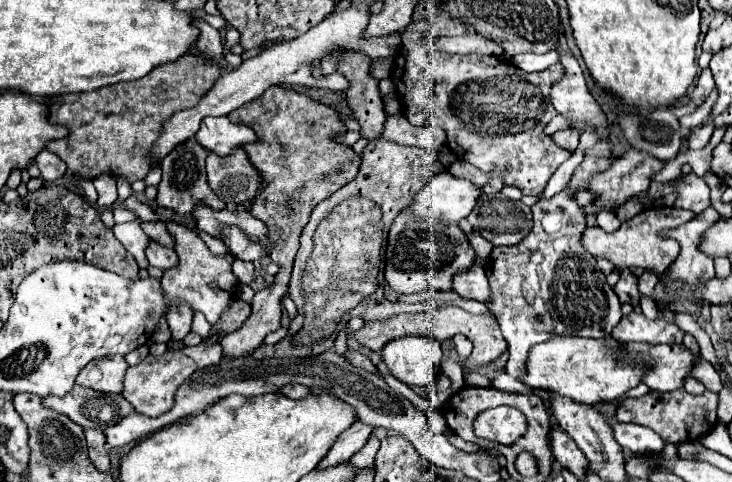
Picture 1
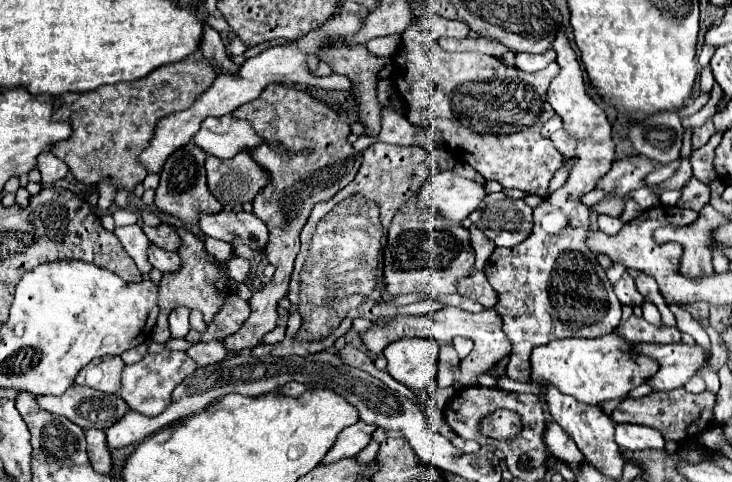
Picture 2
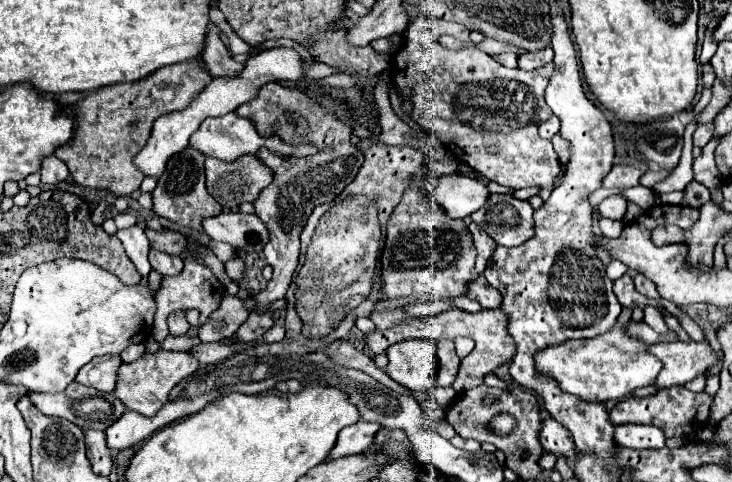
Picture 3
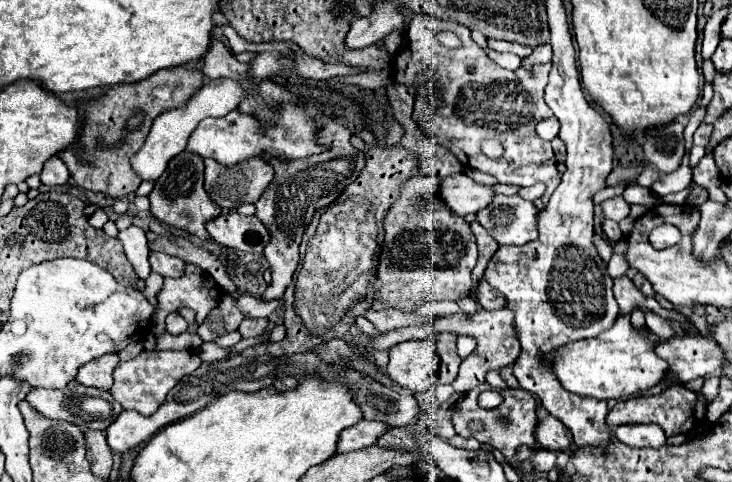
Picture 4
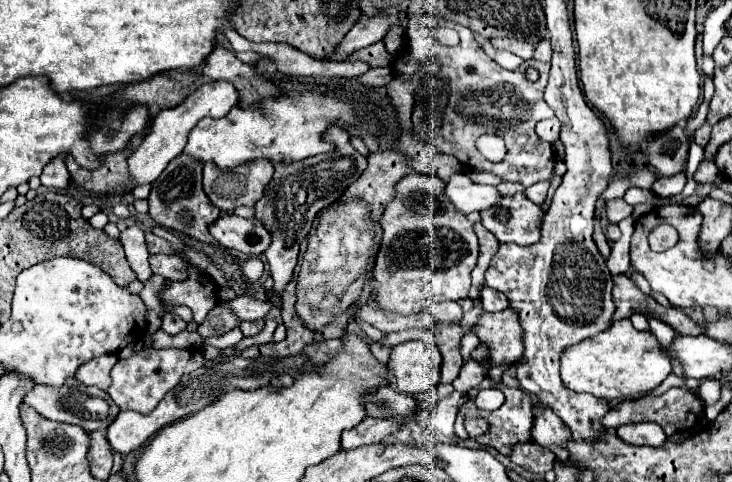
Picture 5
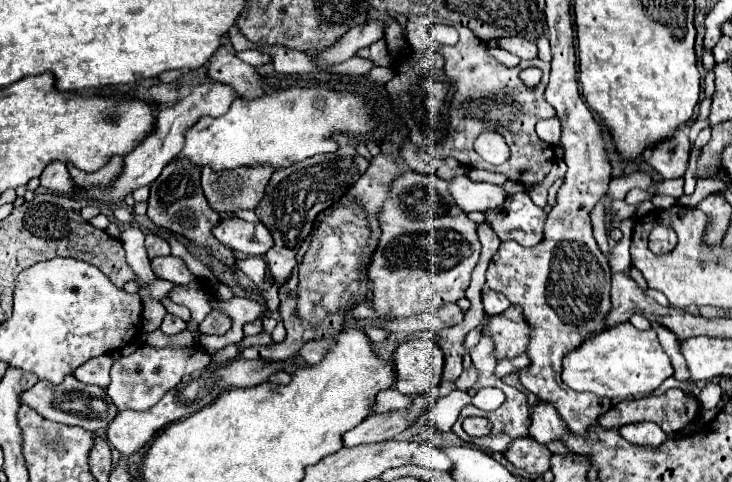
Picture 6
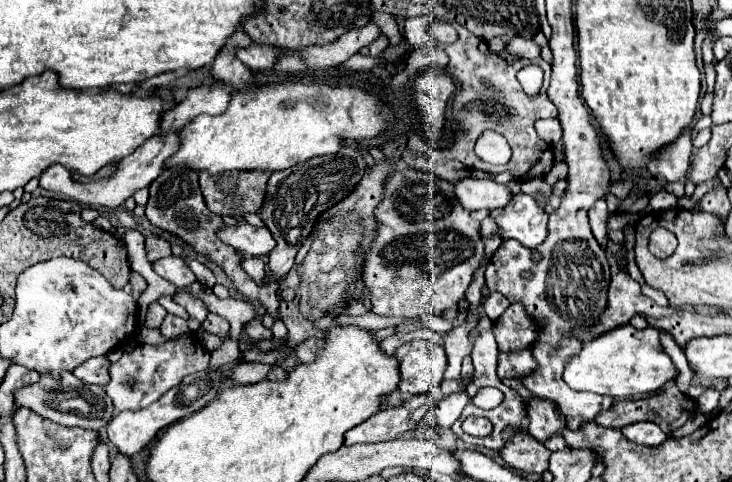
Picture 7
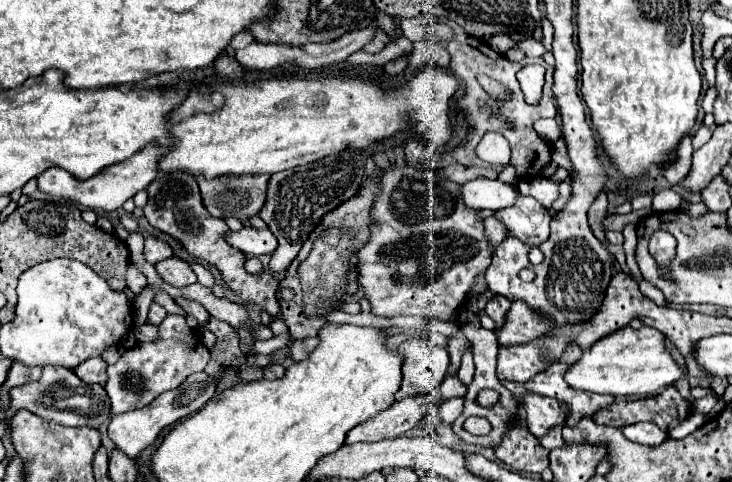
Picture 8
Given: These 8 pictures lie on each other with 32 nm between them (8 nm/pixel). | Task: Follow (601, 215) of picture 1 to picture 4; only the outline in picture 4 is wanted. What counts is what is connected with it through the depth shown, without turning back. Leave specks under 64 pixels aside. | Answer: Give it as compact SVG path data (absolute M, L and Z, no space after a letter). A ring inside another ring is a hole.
M612 220L602 222L602 232L608 240L620 240L622 238L622 230L620 230L618 222L612 222Z

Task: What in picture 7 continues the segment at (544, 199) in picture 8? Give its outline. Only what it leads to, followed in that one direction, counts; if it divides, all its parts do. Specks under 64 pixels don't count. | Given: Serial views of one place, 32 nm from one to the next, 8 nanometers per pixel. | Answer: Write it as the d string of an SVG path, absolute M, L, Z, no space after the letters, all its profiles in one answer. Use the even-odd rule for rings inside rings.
M532 180L532 182L522 182L522 192L524 194L532 194L532 196L538 196L538 194L544 194L544 198L548 200L550 196L550 186L544 184L544 180Z

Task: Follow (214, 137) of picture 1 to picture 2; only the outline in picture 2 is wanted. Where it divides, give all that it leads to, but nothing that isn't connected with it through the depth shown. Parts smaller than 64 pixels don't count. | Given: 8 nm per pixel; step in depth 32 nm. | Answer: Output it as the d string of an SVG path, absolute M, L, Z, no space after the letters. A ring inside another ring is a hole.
M230 114L220 118L206 118L192 140L206 154L214 154L218 158L232 158L240 150L254 148L262 142L262 138L248 122L240 122Z

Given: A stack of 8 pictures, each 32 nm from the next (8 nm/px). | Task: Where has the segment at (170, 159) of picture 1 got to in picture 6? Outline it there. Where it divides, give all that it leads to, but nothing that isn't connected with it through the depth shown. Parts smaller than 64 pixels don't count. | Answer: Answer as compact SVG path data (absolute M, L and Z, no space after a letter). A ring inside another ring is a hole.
M172 160L162 174L150 184L150 198L148 198L148 216L156 226L162 226L170 232L182 234L186 238L190 238L192 242L196 242L198 246L208 246L218 258L222 258L226 264L234 266L234 254L232 250L224 248L224 244L220 244L214 236L212 236L212 224L218 224L220 214L216 210L212 210L208 206L208 200L202 192L200 186L200 166L196 166L190 160Z

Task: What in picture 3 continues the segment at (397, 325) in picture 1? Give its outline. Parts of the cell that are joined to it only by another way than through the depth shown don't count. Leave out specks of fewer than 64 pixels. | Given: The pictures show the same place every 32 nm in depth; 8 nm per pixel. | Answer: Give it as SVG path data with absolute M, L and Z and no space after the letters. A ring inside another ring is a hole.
M450 308L444 310L436 316L430 318L410 318L404 320L388 330L374 330L366 334L366 344L370 346L372 354L380 354L384 352L390 344L396 344L400 340L410 340L410 338L456 338L456 336L468 336L475 342L474 350L468 356L461 360L458 376L452 384L452 388L456 392L462 392L464 388L472 388L482 384L482 378L488 372L494 372L500 364L512 360L514 356L514 344L512 338L508 338L508 332L504 328L504 312L500 310L480 310L478 314L470 314L464 312L460 308Z

